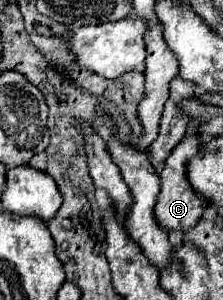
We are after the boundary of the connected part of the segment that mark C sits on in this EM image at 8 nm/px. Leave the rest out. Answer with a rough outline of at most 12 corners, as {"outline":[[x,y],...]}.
{"outline":[[195,138],[181,140],[159,174],[155,220],[167,232],[189,232],[205,202],[185,178]]}

